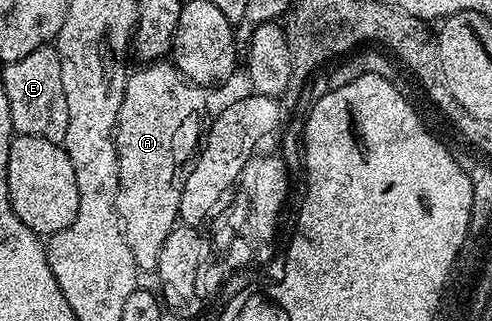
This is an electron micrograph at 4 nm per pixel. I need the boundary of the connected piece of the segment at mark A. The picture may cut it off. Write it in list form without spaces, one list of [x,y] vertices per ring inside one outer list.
[[[169,60],[151,61],[138,68],[142,69],[135,73],[133,70],[127,76],[124,103],[120,103],[120,115],[114,128],[116,159],[120,167],[116,207],[122,221],[122,230],[128,239],[128,248],[132,250],[132,259],[136,259],[143,274],[153,274],[160,263],[160,250],[164,248],[164,239],[168,239],[168,235],[179,224],[180,170],[199,148],[200,138],[204,133],[202,116],[206,113],[206,97],[202,94],[205,92],[199,86],[190,84]]]

